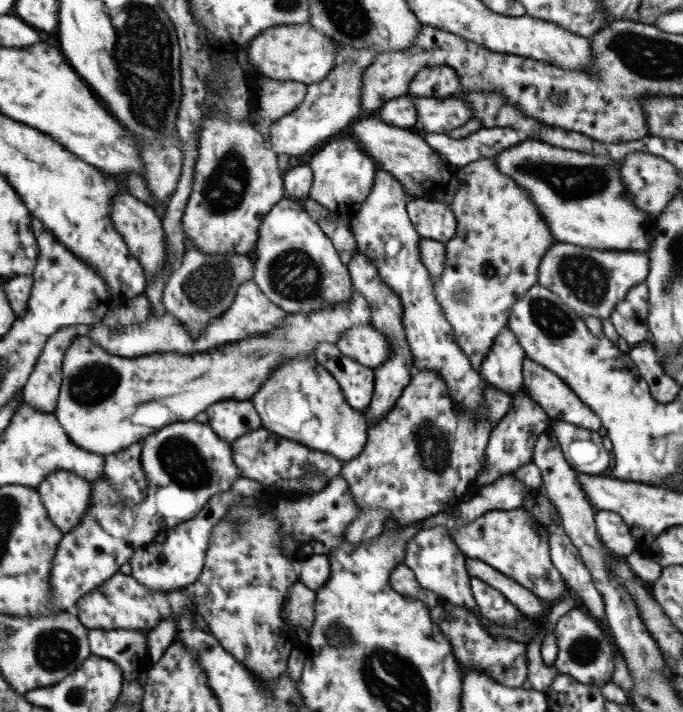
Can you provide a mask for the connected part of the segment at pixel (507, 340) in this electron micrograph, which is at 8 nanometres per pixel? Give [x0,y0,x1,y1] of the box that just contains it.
[481,326,525,396]

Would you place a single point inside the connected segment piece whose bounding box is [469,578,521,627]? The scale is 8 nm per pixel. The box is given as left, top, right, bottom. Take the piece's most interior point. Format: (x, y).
(491, 604)

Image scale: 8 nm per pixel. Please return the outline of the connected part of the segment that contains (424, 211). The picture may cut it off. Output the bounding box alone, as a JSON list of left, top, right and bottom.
[406,197,456,243]

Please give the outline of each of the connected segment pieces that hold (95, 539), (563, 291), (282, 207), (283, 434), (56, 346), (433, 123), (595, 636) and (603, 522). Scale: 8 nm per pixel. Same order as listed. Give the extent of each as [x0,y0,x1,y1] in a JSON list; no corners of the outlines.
[[49,420,241,611],[536,242,648,323],[252,196,352,314],[250,357,367,463],[20,325,76,413],[411,94,471,133],[552,609,613,688],[594,510,635,558]]

